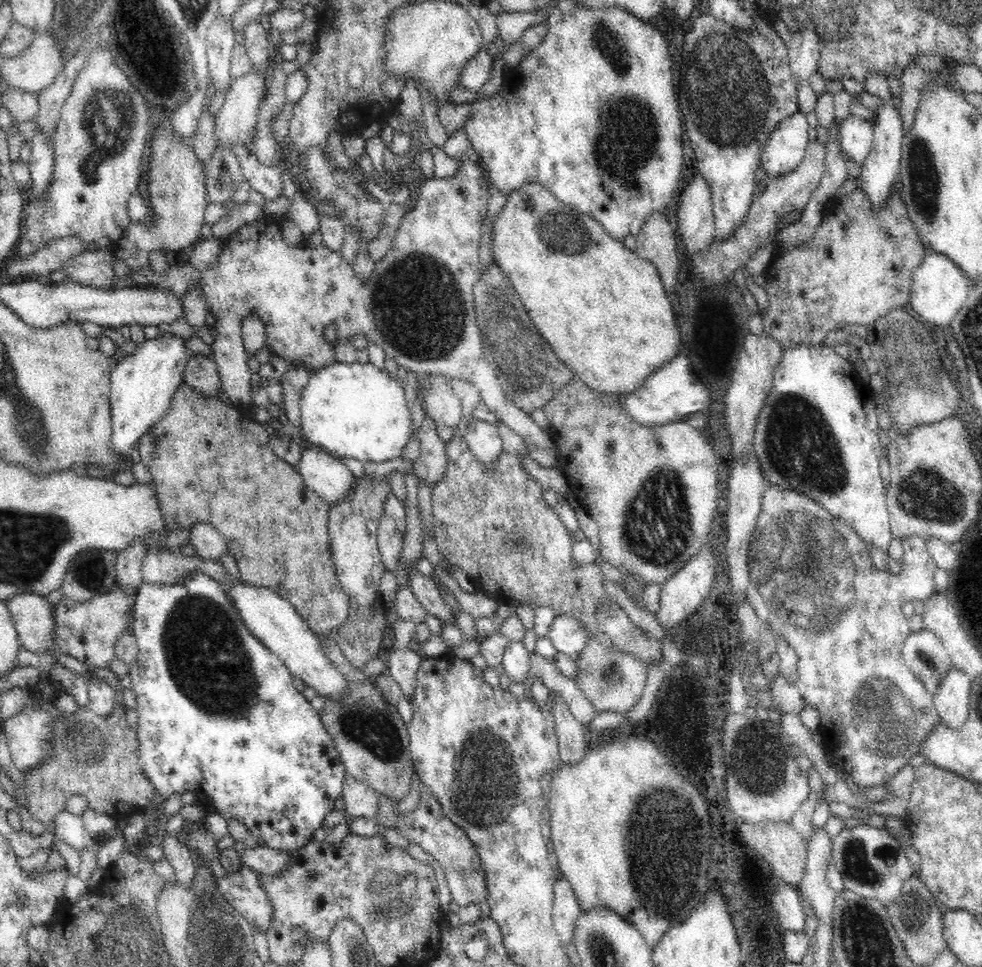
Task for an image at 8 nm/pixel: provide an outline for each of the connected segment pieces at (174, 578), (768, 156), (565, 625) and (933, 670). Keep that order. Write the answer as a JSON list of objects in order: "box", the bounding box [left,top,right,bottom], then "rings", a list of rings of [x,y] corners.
[{"box":[141,551,228,585],"rings":[[[179,551],[148,552],[141,568],[142,580],[156,585],[175,585],[192,573],[200,571],[214,580],[228,576],[224,565],[218,560],[183,556]]]},{"box":[761,111,811,176],"rings":[[[800,111],[778,125],[761,152],[765,174],[780,176],[796,168],[811,141],[808,128],[806,115]]]},{"box":[547,614,592,661],"rings":[[[562,614],[554,618],[549,626],[547,638],[551,641],[557,652],[564,652],[574,661],[580,656],[587,640],[592,633],[583,628],[583,620],[572,614]]]},{"box":[903,628,953,694],"rings":[[[924,628],[908,635],[903,656],[914,677],[933,694],[953,667],[940,639]]]}]

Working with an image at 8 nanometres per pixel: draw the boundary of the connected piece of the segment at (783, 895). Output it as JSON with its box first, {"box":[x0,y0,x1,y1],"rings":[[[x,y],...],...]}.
{"box":[772,882,807,933],"rings":[[[780,882],[778,892],[774,894],[772,899],[772,907],[778,913],[782,928],[785,928],[786,931],[803,933],[806,928],[807,915],[804,914],[802,906],[800,906],[796,888]]]}

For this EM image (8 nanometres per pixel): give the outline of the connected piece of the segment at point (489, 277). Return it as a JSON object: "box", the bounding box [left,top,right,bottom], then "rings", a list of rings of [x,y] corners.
{"box":[472,260,574,416],"rings":[[[494,260],[486,272],[479,272],[472,290],[485,357],[494,369],[507,399],[527,416],[531,416],[534,410],[546,407],[553,394],[568,384],[574,372],[558,358],[550,343],[541,335],[510,277]]]}

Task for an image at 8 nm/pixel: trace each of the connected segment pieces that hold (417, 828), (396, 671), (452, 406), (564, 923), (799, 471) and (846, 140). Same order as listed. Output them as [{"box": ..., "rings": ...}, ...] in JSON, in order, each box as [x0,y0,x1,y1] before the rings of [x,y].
[{"box":[376,788,488,907],"rings":[[[423,788],[416,810],[411,810],[406,816],[396,816],[397,803],[398,800],[378,793],[376,817],[379,823],[382,826],[387,826],[387,828],[397,828],[410,842],[418,844],[424,852],[428,852],[430,856],[434,856],[440,862],[448,881],[452,901],[457,905],[462,907],[471,903],[479,904],[486,901],[488,898],[486,873],[482,869],[477,848],[466,832],[446,816],[440,801]]]},{"box":[384,647,422,699],"rings":[[[405,647],[404,650],[386,650],[384,656],[387,661],[387,668],[392,673],[396,683],[400,685],[403,694],[408,699],[412,699],[415,693],[417,672],[419,664],[422,662],[422,656],[408,647]]]},{"box":[424,375,462,430],"rings":[[[431,375],[430,392],[424,398],[424,407],[438,427],[455,430],[460,424],[462,404],[444,375]]]},{"box":[553,878,582,947],"rings":[[[559,878],[553,887],[553,930],[564,947],[575,938],[574,923],[582,912],[578,902],[570,882]]]},{"box":[753,344,894,551],"rings":[[[796,344],[790,348],[785,348],[782,360],[777,366],[777,370],[774,371],[773,390],[770,390],[770,396],[766,400],[760,415],[758,416],[758,422],[755,427],[753,448],[756,451],[756,457],[758,457],[758,463],[762,465],[762,471],[764,475],[774,484],[788,484],[790,482],[790,488],[798,488],[798,492],[806,493],[806,496],[813,497],[824,508],[828,508],[830,512],[834,513],[834,516],[839,516],[840,519],[846,520],[847,524],[854,528],[854,531],[862,536],[862,541],[866,545],[866,549],[878,548],[883,551],[887,551],[894,538],[892,533],[892,526],[890,525],[890,513],[887,509],[887,500],[885,495],[884,482],[880,476],[880,464],[879,459],[881,457],[880,440],[878,438],[879,426],[877,425],[876,414],[873,412],[873,402],[870,395],[873,394],[870,384],[864,383],[864,379],[860,377],[859,370],[850,363],[850,360],[845,360],[840,357],[833,347],[827,347],[825,344]]]},{"box":[837,114,873,166],"rings":[[[851,114],[841,124],[837,137],[847,158],[862,166],[872,146],[873,123]]]}]

